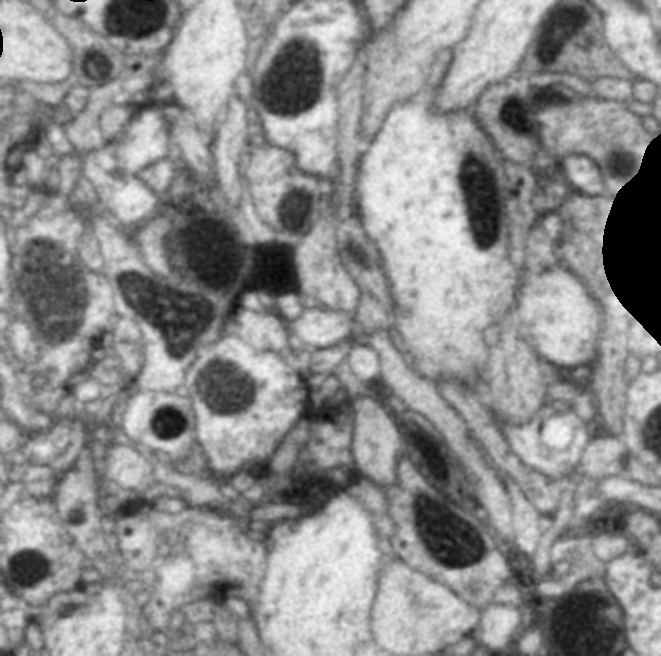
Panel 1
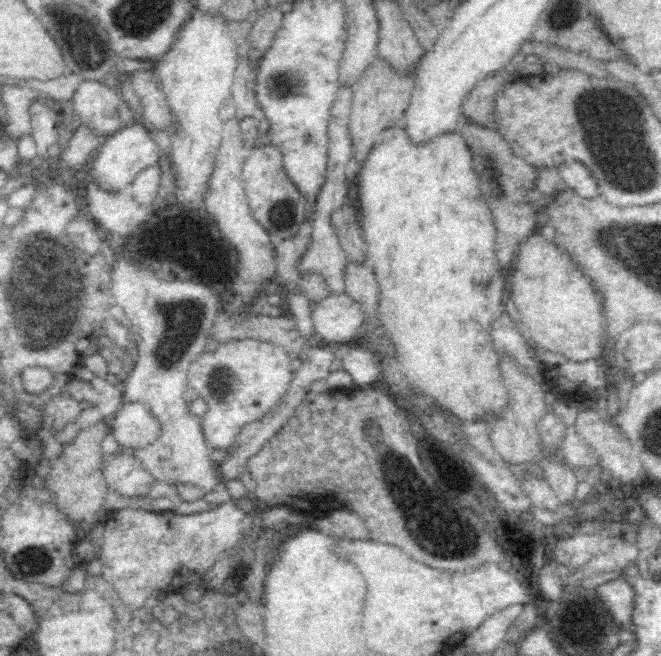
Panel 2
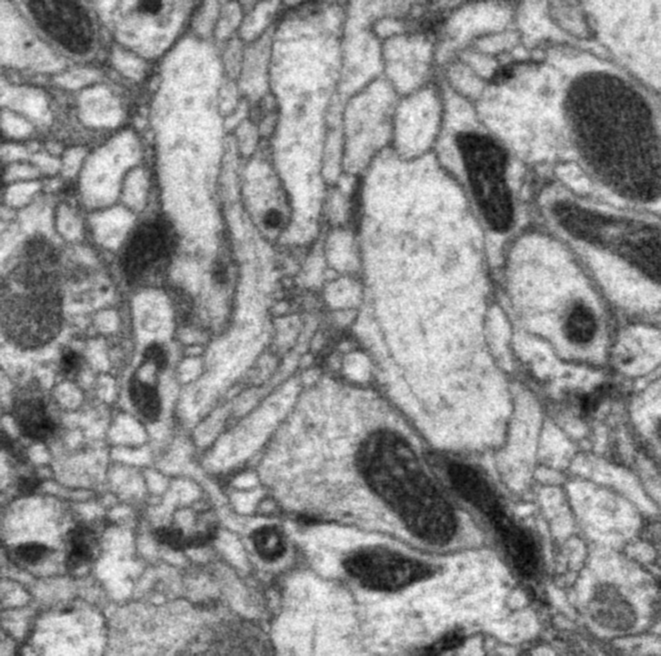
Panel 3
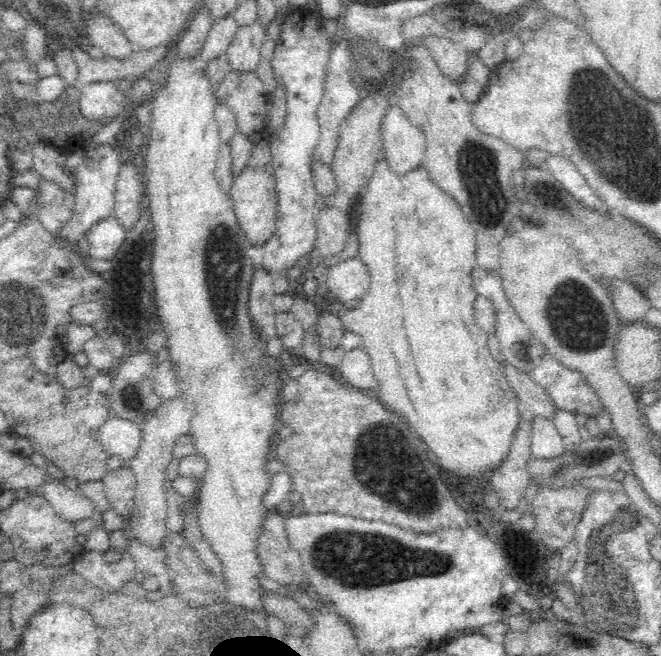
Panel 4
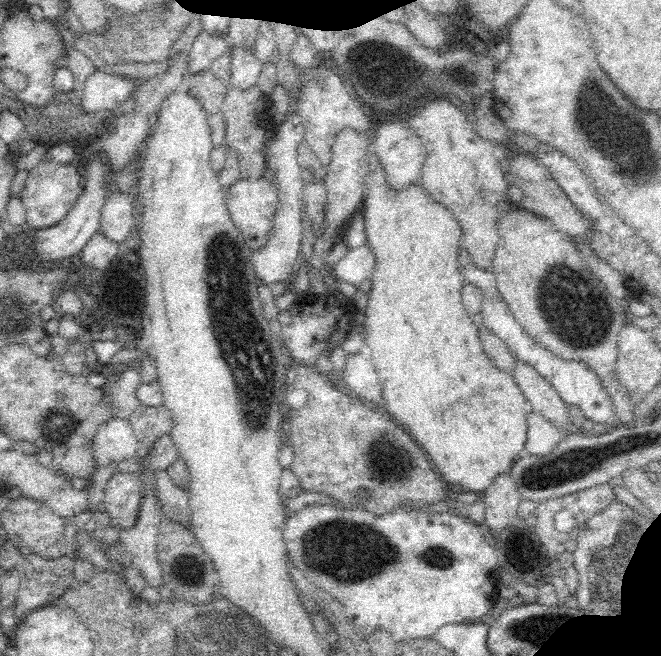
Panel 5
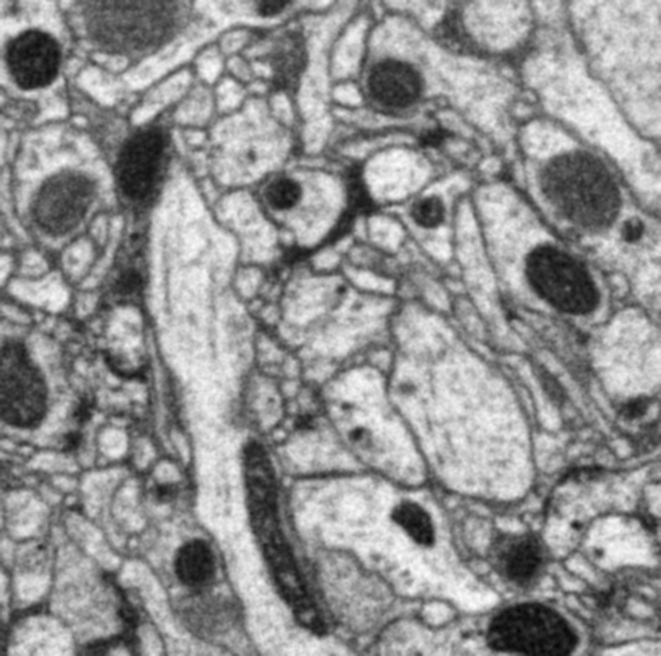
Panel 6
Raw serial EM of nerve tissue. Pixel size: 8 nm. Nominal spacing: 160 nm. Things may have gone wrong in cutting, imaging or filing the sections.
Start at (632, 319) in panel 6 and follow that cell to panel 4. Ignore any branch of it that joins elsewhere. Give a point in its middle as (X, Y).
(638, 359)

